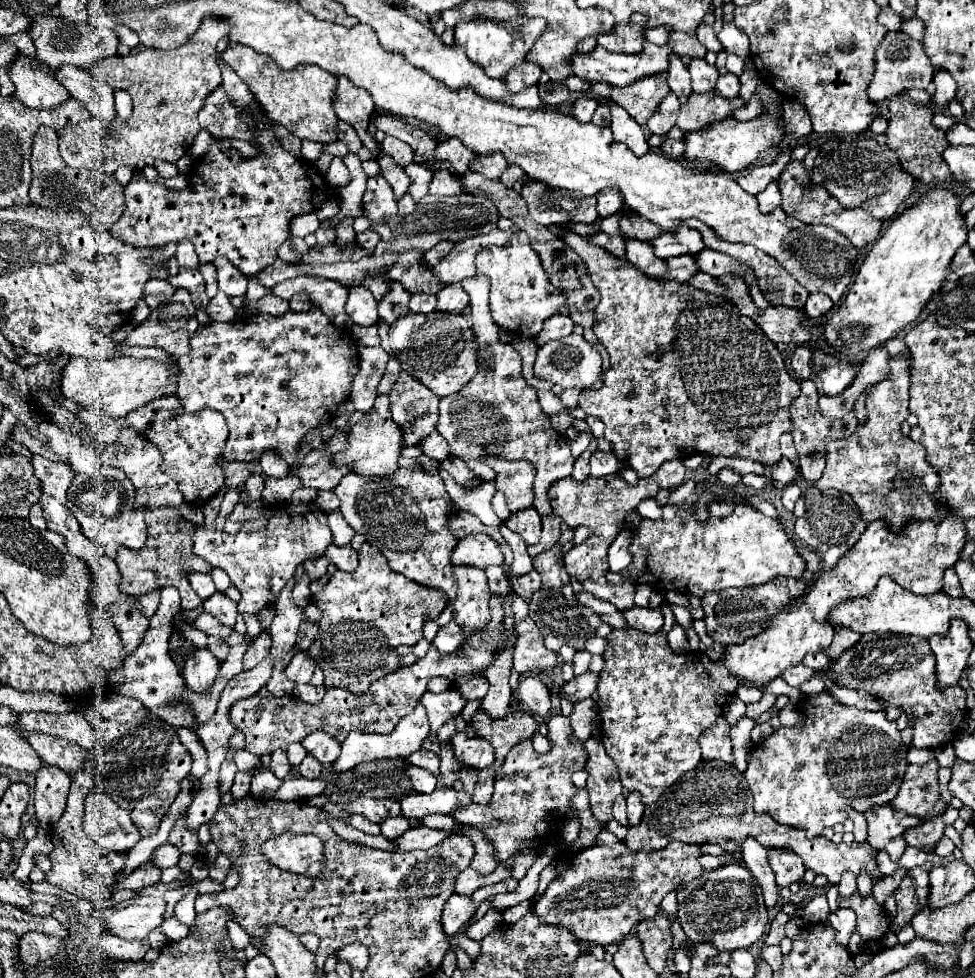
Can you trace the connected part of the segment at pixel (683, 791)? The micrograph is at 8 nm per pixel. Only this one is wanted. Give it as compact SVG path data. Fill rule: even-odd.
M700 763L694 771L682 775L678 783L664 791L664 795L646 807L642 815L642 823L638 827L630 827L626 835L626 845L630 849L640 847L666 847L670 841L684 841L692 845L700 843L716 843L726 853L734 853L742 847L746 837L754 837L766 849L788 849L796 853L806 869L814 873L822 873L830 879L830 883L838 883L844 871L852 871L860 875L864 869L874 877L882 877L878 865L874 861L876 851L866 843L866 819L862 813L852 807L844 809L848 819L854 823L854 837L858 843L834 845L824 837L816 837L810 841L802 829L782 827L766 813L756 813L752 807L752 793L742 773L734 765L728 763ZM864 841L864 843L862 843Z

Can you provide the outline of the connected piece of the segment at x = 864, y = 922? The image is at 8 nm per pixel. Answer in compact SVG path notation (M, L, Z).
M854 891L850 897L838 897L838 907L850 907L856 913L856 929L866 941L880 941L890 929L886 909L878 905L872 895L862 897L858 891Z

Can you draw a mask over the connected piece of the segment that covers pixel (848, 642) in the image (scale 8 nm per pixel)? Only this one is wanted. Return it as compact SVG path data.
M840 629L836 635L834 635L834 641L832 641L832 645L824 651L828 657L830 657L830 661L838 661L838 657L842 655L842 653L846 653L848 649L852 649L858 641L860 641L860 633L854 633L854 631L848 631L848 629Z

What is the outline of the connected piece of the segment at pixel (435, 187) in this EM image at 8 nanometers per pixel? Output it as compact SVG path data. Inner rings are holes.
M436 171L434 179L430 183L430 193L434 195L460 195L466 193L466 187L460 183L458 177L454 177L450 171Z

